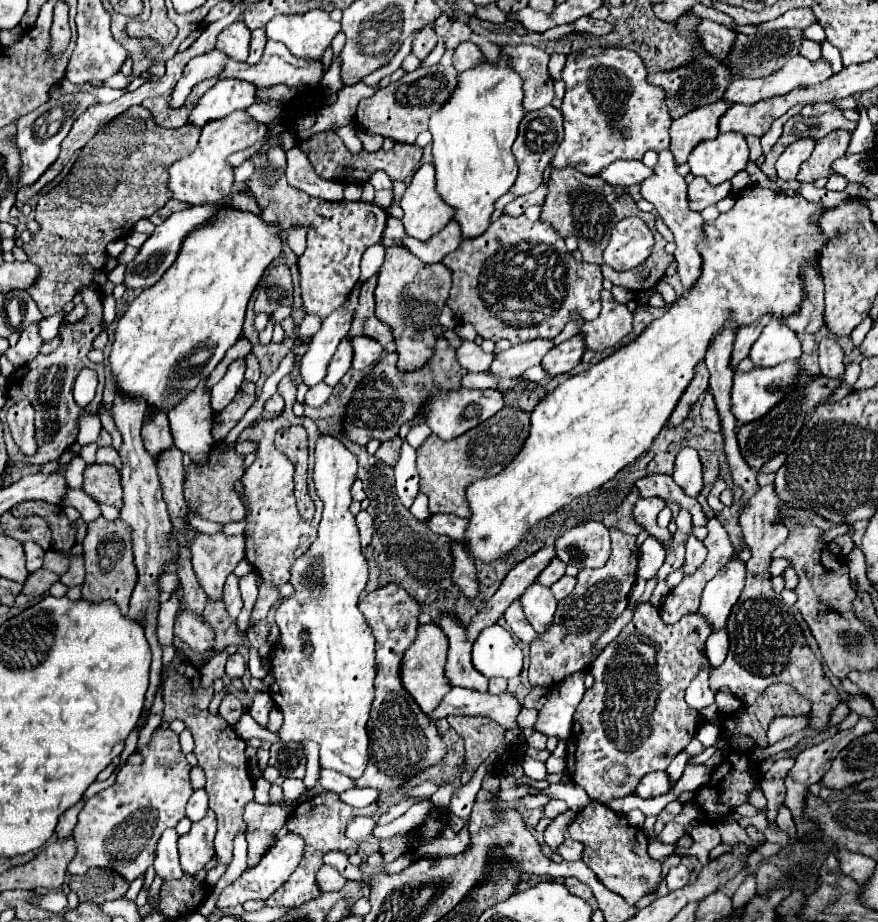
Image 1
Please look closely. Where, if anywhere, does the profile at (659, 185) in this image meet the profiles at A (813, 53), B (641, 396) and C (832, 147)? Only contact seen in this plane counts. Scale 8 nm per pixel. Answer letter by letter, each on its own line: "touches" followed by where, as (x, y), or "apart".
A: apart
B: touches (700, 256)
C: apart

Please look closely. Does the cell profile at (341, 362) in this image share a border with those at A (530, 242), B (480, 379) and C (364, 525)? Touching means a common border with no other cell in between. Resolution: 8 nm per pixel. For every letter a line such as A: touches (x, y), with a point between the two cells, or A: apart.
A: apart
B: apart
C: apart

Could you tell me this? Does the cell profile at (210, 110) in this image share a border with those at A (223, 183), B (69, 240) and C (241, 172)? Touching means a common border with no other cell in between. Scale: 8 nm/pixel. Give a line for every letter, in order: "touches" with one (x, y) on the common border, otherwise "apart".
A: touches (223, 116)
B: touches (195, 124)
C: apart

